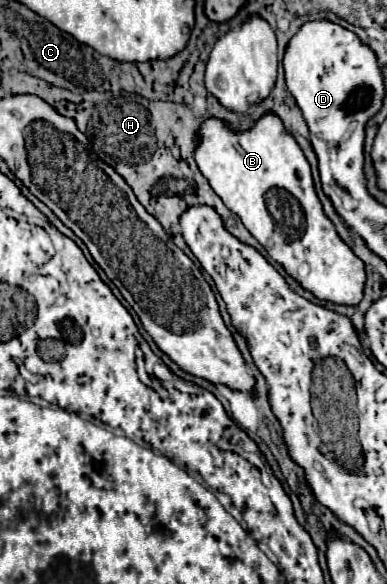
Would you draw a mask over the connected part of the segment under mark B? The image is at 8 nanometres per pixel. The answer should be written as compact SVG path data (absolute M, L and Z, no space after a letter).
M273 112L263 114L247 130L237 130L217 116L205 118L197 128L199 144L193 150L193 158L207 178L215 194L223 204L241 218L245 228L259 240L267 254L279 262L289 276L293 276L305 290L313 292L319 300L329 300L335 304L355 306L361 300L361 290L365 284L365 270L361 260L341 242L331 220L323 214L321 202L315 194L309 162L303 156L295 138L287 132L283 120Z

